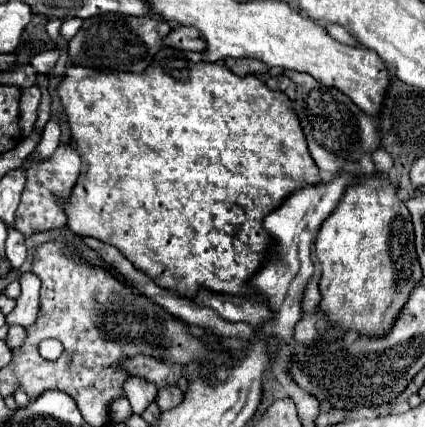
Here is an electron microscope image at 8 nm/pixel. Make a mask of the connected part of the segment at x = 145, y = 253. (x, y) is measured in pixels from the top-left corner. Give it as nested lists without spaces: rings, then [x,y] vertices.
[[[169,46],[161,48],[153,64],[149,64],[145,72],[123,72],[123,78],[115,78],[113,72],[89,70],[85,66],[69,66],[69,74],[61,78],[57,96],[67,116],[71,148],[77,150],[77,154],[81,156],[81,174],[77,178],[77,184],[73,186],[67,200],[59,200],[59,206],[67,214],[67,228],[79,236],[95,236],[97,240],[115,246],[137,270],[145,272],[157,286],[177,290],[179,294],[193,294],[199,288],[207,288],[219,294],[249,294],[251,288],[247,286],[247,282],[263,264],[263,258],[267,258],[265,252],[269,250],[269,236],[263,230],[263,218],[303,184],[321,182],[319,170],[309,156],[299,118],[289,108],[287,96],[281,90],[271,92],[255,74],[247,74],[241,78],[219,62],[193,64],[185,56],[185,52],[177,48],[173,48],[173,54]]]

